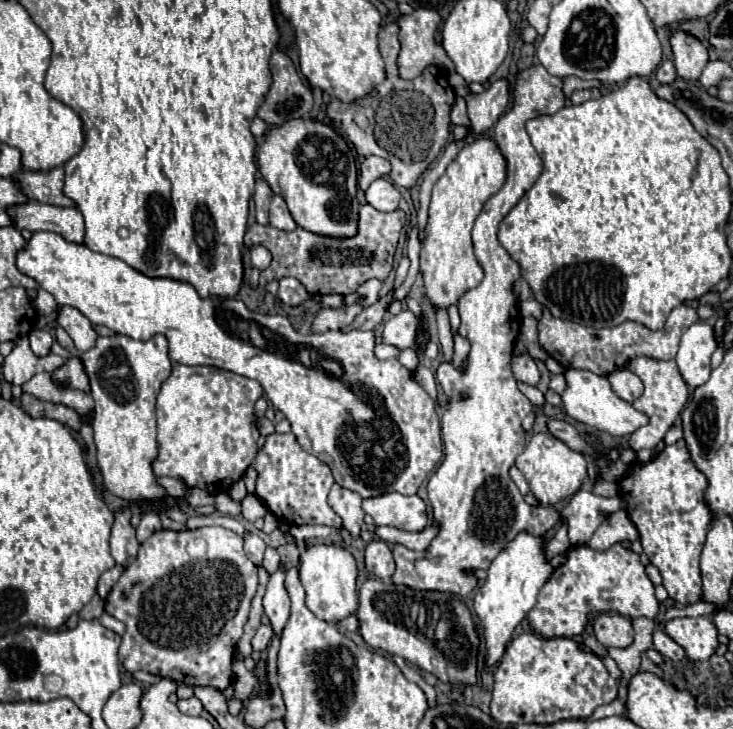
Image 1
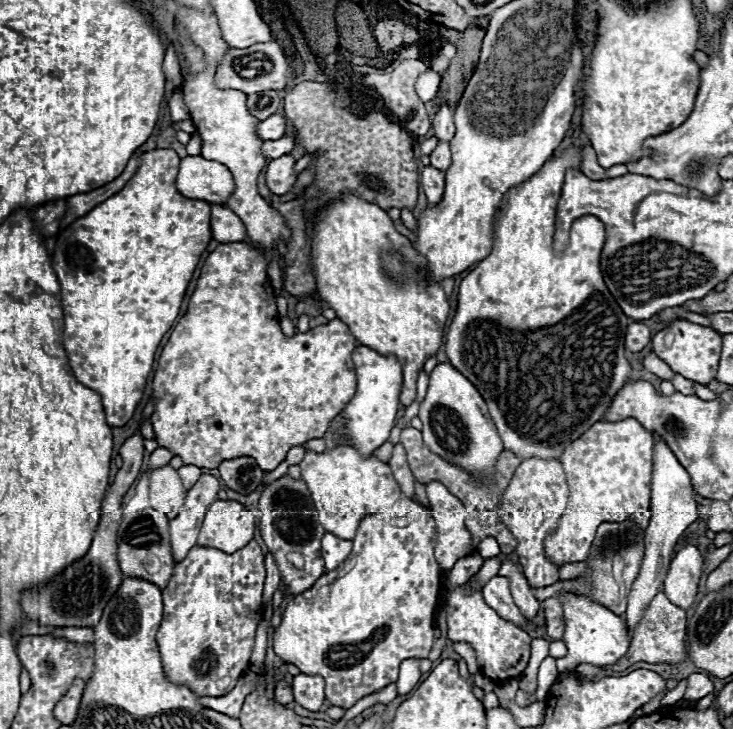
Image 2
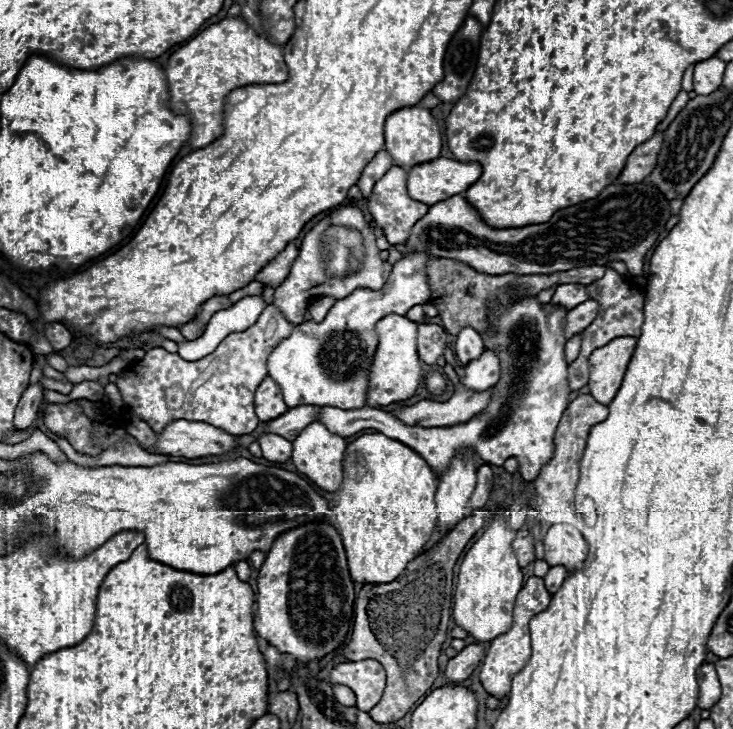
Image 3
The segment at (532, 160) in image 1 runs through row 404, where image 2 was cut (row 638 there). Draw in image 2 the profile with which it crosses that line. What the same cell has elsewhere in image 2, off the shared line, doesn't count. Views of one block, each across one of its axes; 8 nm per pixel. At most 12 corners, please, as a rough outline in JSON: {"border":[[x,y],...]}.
{"border":[[472,590],[446,602],[448,640],[466,642],[488,678],[520,676],[532,638]]}

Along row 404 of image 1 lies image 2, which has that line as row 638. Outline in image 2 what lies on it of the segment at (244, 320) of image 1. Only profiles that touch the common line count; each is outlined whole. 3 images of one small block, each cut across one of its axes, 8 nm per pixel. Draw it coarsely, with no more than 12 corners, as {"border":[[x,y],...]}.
{"border":[[414,500],[288,604],[274,652],[330,706],[434,644],[440,566]]}

